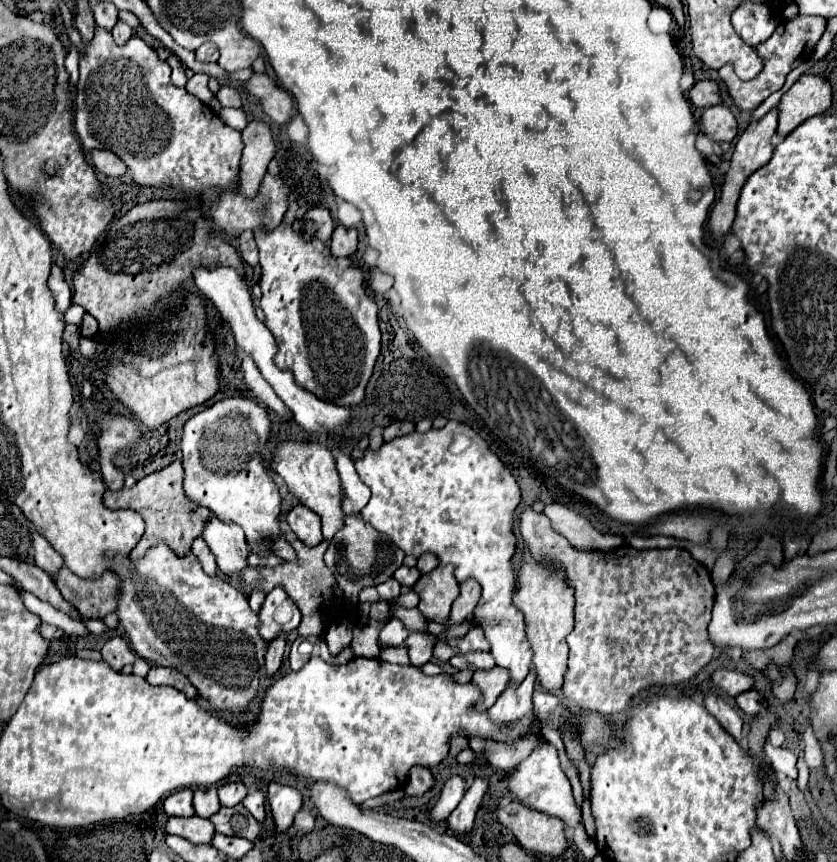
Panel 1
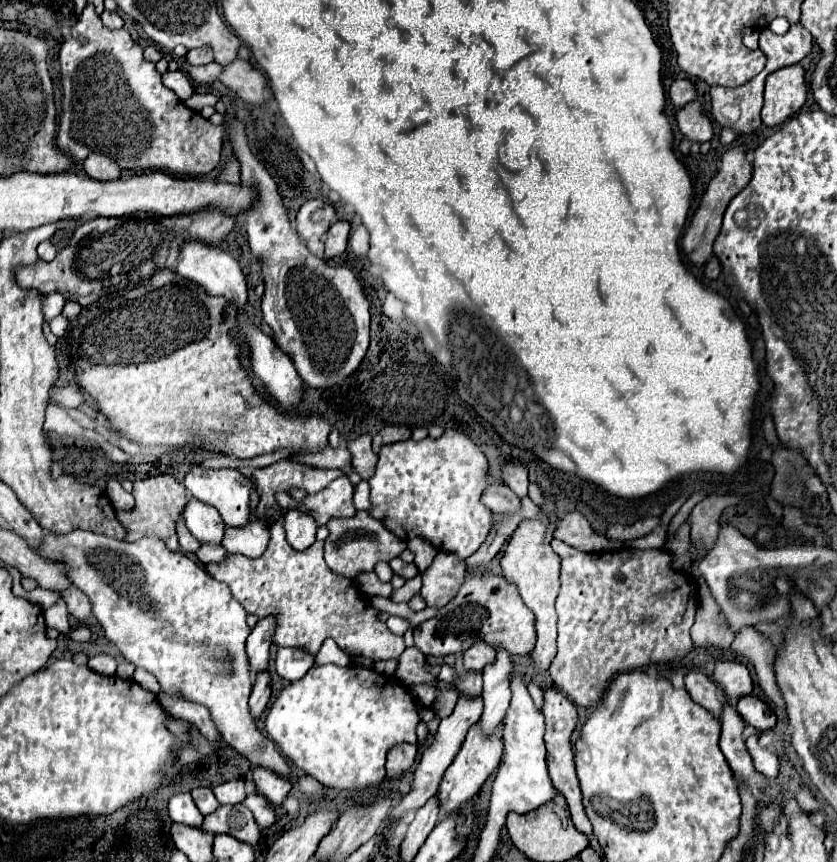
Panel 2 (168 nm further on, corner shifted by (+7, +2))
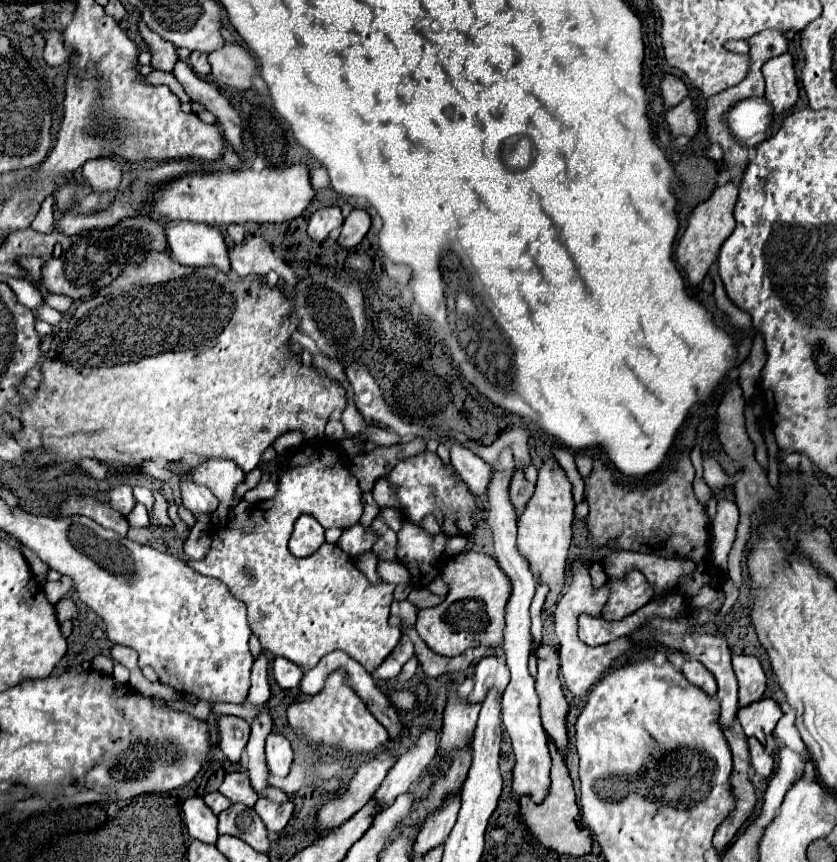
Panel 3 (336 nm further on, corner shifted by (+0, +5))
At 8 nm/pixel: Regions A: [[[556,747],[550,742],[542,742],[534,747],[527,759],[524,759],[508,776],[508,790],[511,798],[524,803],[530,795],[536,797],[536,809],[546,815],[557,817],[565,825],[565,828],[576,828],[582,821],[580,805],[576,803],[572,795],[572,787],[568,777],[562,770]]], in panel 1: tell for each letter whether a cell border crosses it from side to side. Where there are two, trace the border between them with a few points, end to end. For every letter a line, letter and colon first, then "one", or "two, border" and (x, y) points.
A: one

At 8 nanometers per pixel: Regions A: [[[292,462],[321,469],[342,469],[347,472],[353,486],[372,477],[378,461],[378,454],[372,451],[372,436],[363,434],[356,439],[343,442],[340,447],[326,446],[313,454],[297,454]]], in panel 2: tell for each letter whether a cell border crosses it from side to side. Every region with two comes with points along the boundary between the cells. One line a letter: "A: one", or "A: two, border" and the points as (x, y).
A: two, border (343, 444), (350, 454), (352, 468), (361, 479)

